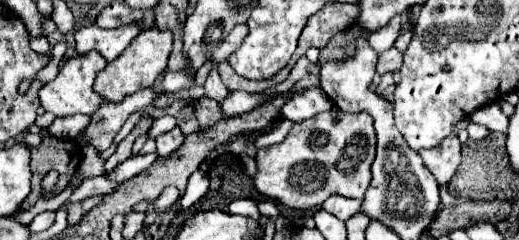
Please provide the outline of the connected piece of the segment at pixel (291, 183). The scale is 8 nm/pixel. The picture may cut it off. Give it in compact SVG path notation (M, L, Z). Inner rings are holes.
M330 109L290 129L286 139L278 145L258 149L258 171L252 177L254 187L264 197L278 201L290 209L320 207L328 197L342 195L364 199L370 185L372 161L376 155L376 131L368 113L344 113Z

